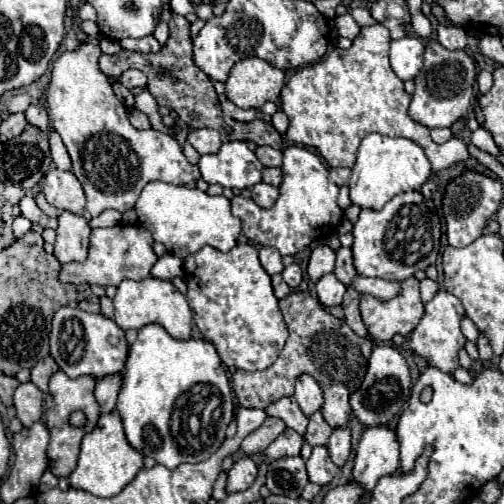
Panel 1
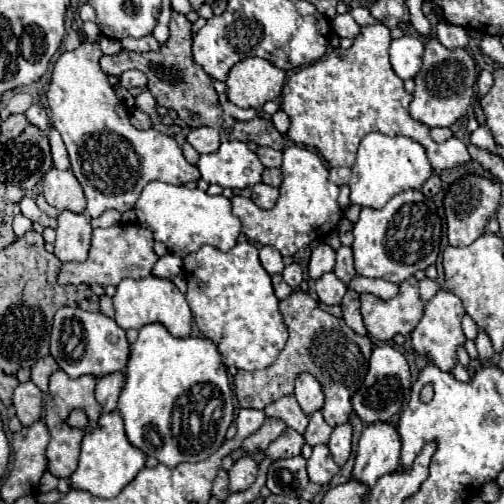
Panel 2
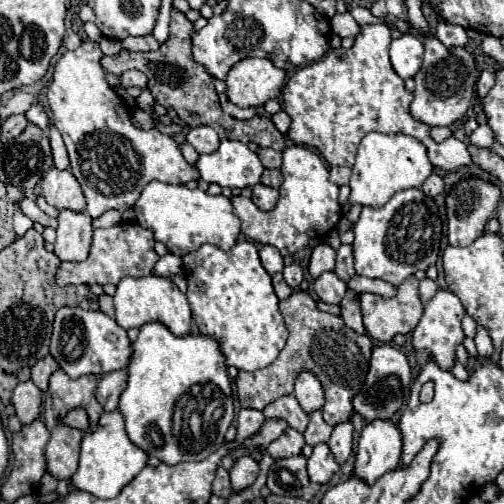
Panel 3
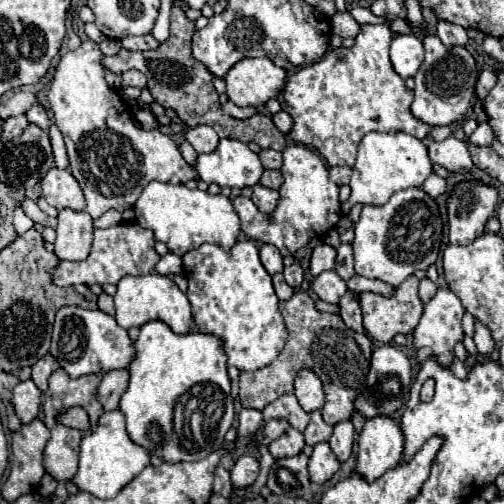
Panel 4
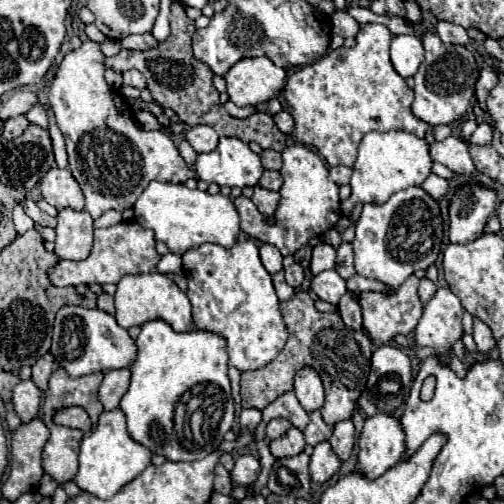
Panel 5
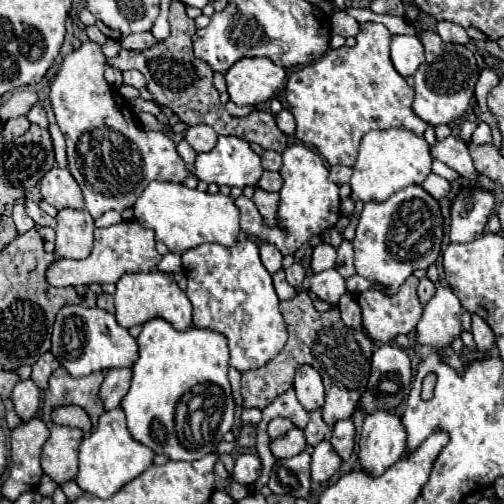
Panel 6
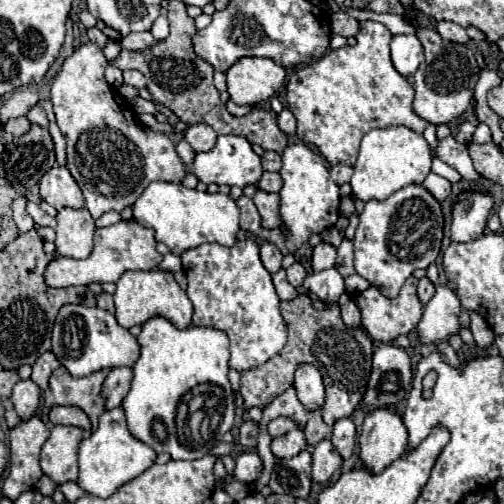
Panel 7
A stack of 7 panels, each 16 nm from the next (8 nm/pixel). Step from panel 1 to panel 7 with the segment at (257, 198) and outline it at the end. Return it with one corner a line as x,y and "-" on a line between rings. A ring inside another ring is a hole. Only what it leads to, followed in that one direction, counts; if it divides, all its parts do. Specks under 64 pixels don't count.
256,190
252,200
254,200
266,228
282,228
282,220
278,216
278,206
280,206
280,196
278,194

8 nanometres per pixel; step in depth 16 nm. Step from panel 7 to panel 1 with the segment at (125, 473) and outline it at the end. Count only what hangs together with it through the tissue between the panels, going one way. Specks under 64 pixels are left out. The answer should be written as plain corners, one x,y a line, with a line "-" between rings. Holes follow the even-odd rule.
116,412
102,414
96,428
82,438
78,462
76,462
74,472
68,476
68,480
72,488
86,490
94,496
110,498
110,496
120,494
120,490
138,474
138,470
142,468
142,460
144,456
128,444
120,416

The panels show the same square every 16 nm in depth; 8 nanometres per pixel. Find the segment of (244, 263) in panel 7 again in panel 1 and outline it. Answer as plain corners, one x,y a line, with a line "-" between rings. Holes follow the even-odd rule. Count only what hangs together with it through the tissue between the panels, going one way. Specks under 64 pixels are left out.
236,244
230,252
222,254
220,250
212,246
204,246
200,252
188,256
184,260
184,280
188,282
188,304
194,310
194,322
204,336
204,340
216,344
216,350
224,364
228,368
242,368
242,370
264,370
274,364
278,354
284,348
284,342
288,338
286,324
282,320
282,314
278,310
278,298
272,292
270,276
262,268
258,260
258,250
254,244
-
186,272
192,272
186,280
-
202,282
210,286
208,290
202,290

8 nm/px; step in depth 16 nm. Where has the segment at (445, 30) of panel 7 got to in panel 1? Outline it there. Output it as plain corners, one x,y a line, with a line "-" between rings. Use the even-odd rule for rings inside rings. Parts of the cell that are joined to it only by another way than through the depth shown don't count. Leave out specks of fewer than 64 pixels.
438,26
436,30
436,40
448,48
448,50
464,50
466,48
466,32
462,28
448,28
448,26

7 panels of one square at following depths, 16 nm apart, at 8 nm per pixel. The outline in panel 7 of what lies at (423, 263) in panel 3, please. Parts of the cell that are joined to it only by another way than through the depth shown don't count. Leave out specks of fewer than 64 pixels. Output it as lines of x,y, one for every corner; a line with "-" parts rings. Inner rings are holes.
410,184
384,202
366,202
354,236
356,272
378,286
384,296
394,298
416,268
428,268
438,258
442,226
444,218
438,200
420,184

